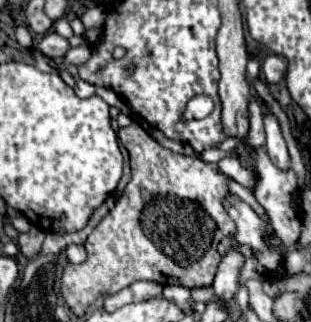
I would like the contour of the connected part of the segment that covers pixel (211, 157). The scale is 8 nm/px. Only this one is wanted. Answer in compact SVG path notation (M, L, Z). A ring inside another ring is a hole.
M214 148L214 150L208 150L208 152L204 152L200 158L204 160L204 162L220 162L222 158L226 158L226 156L236 156L236 152L234 150L230 150L230 152L224 152L224 150L218 150L218 148Z

